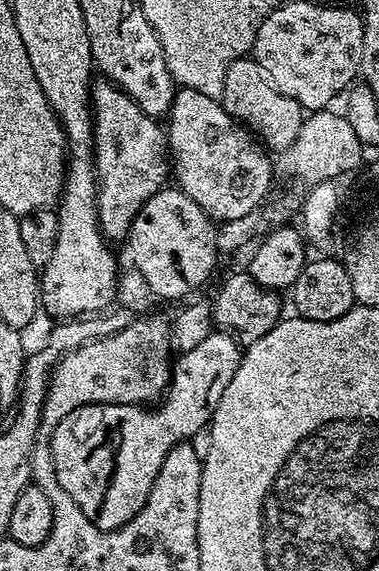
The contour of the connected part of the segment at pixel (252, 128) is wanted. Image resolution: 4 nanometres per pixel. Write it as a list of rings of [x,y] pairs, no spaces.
[[[240,57],[230,63],[222,83],[222,95],[218,100],[222,108],[268,151],[281,151],[290,147],[306,118],[305,109],[294,99],[279,93],[268,82],[258,63],[248,57]]]

